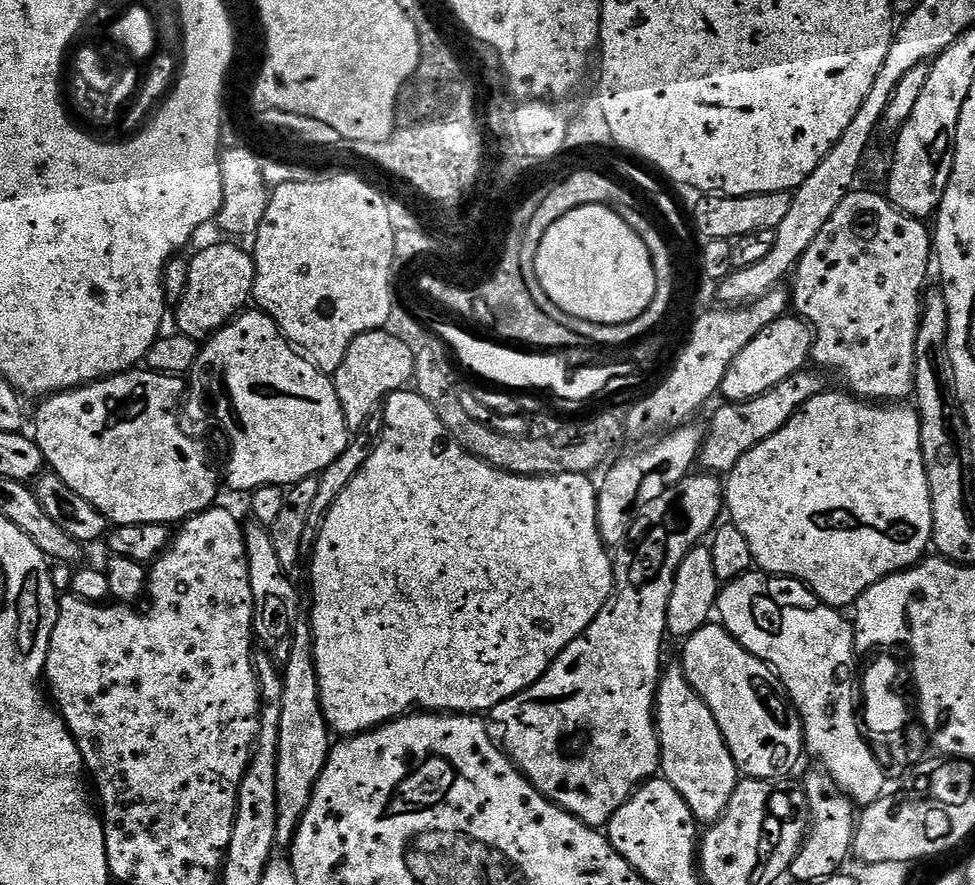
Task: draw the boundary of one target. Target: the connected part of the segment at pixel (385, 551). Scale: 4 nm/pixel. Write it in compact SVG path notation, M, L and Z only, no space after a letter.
M401 390L392 393L382 405L383 412L384 433L378 436L375 441L364 469L354 478L354 482L350 482L350 486L346 486L346 490L342 490L342 494L338 494L338 502L334 502L334 506L326 514L316 548L310 557L310 563L312 563L312 616L310 615L310 623L316 654L316 669L320 679L320 705L329 729L335 735L337 732L337 737L340 738L356 736L360 732L370 732L374 728L379 728L381 724L386 724L388 721L411 713L413 710L427 710L437 714L491 713L492 709L499 706L501 702L526 691L531 684L544 677L546 670L562 655L566 646L570 646L570 642L574 642L574 638L581 636L590 626L590 622L594 622L594 618L598 618L602 606L606 606L606 602L612 597L614 587L612 583L614 560L598 530L598 518L596 517L598 488L595 483L592 485L593 477L591 475L562 474L560 480L540 480L536 476L515 476L513 472L498 470L474 454L470 454L462 446L458 446L458 442L454 442L454 438L448 433L446 426L442 426L442 418L438 418L438 414L434 414L434 406L430 406L430 402L426 402L426 398L419 396L415 390Z

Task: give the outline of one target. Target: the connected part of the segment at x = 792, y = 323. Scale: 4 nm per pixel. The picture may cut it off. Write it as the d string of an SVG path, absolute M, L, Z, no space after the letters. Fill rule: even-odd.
M789 314L778 318L778 322L770 322L734 362L730 362L730 370L726 370L726 378L722 378L722 386L719 395L725 401L737 404L750 398L758 398L758 394L766 394L778 382L786 382L790 374L805 371L806 365L812 360L812 344L816 340L816 334L812 325L795 314Z

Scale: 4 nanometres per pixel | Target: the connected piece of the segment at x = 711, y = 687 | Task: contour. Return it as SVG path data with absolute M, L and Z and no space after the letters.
M719 622L704 624L702 630L687 637L683 644L684 653L678 660L679 667L683 668L698 698L710 706L710 714L714 714L714 722L718 722L718 730L722 730L722 738L732 752L737 769L749 780L782 780L791 777L800 755L803 757L806 752L804 727L799 712L776 673L769 665L763 664L758 657L746 651Z

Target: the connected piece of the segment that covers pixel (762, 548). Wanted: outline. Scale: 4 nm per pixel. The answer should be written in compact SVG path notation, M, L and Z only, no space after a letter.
M825 390L819 396L810 398L778 434L766 438L750 454L734 466L734 470L726 476L726 512L730 515L731 523L742 530L746 542L750 542L750 554L755 567L765 574L789 576L790 579L800 579L814 595L821 605L844 610L855 605L856 600L870 586L874 586L882 578L893 576L895 572L902 572L913 564L925 559L932 543L932 503L930 502L930 486L926 478L926 466L922 458L920 445L920 418L908 406L881 406L876 402L861 402L847 391L831 392Z

